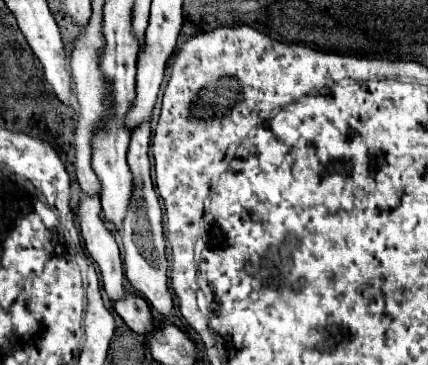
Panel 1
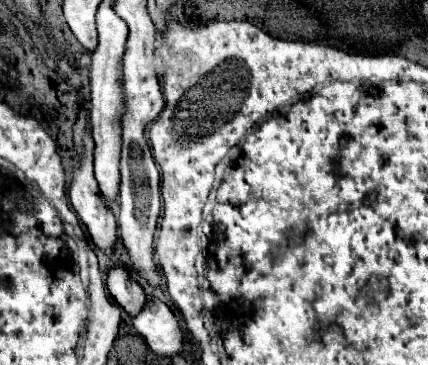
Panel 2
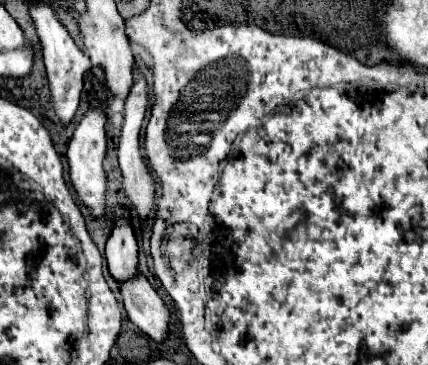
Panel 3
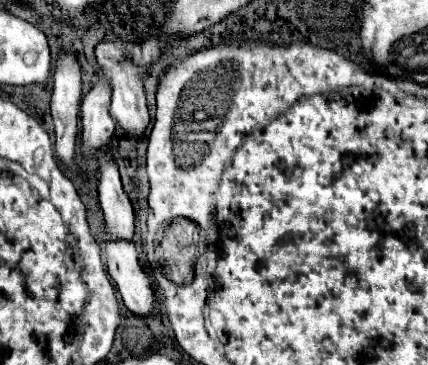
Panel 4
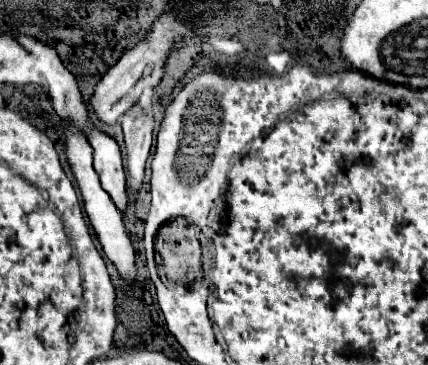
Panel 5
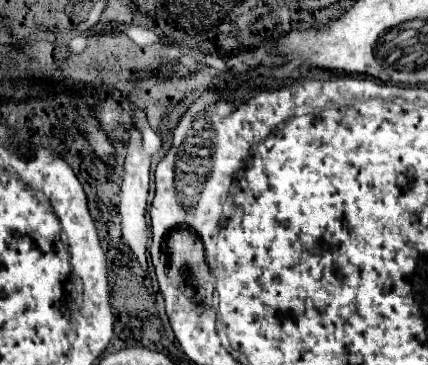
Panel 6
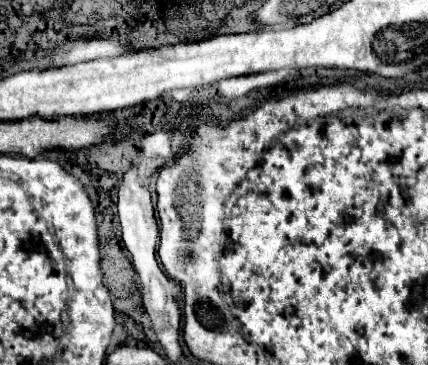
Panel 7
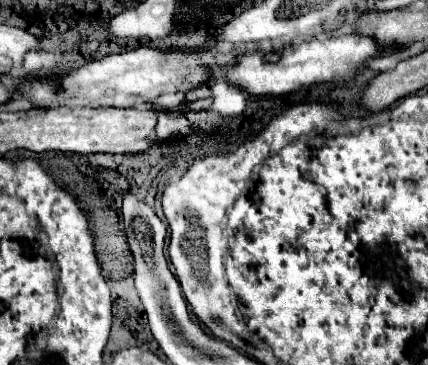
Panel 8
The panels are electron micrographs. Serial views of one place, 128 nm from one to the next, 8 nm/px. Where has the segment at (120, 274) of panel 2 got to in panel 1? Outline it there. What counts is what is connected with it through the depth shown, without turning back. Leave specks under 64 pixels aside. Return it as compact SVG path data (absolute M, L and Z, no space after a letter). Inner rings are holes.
M124 294L124 298L114 302L114 310L122 320L138 334L148 334L152 330L152 312L144 298L138 294Z

